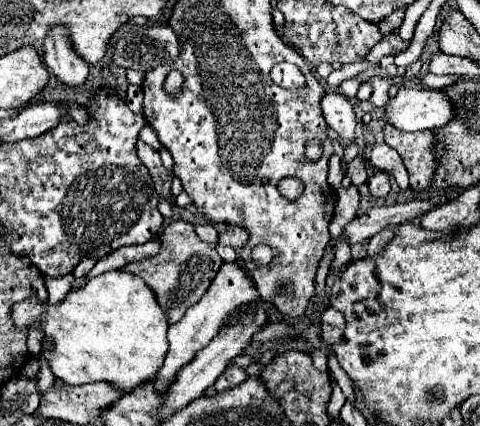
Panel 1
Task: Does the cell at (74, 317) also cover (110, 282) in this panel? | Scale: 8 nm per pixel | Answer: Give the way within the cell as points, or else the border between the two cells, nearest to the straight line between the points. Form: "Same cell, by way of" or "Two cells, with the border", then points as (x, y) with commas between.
Same cell, by way of (94, 299)

